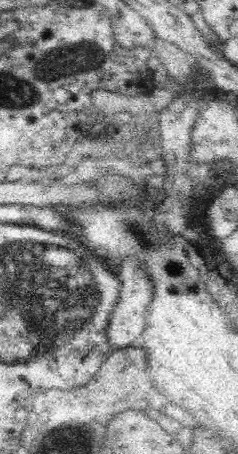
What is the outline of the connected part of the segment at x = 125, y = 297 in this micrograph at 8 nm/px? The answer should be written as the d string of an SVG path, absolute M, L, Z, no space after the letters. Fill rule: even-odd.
M127 257L127 261L121 261L118 273L118 277L120 277L119 299L115 303L115 309L110 313L107 326L107 341L113 350L123 349L129 345L140 345L142 341L142 333L145 329L144 319L153 299L153 291L149 276L139 265L140 263L135 261L134 257L133 261L129 261L129 257Z

